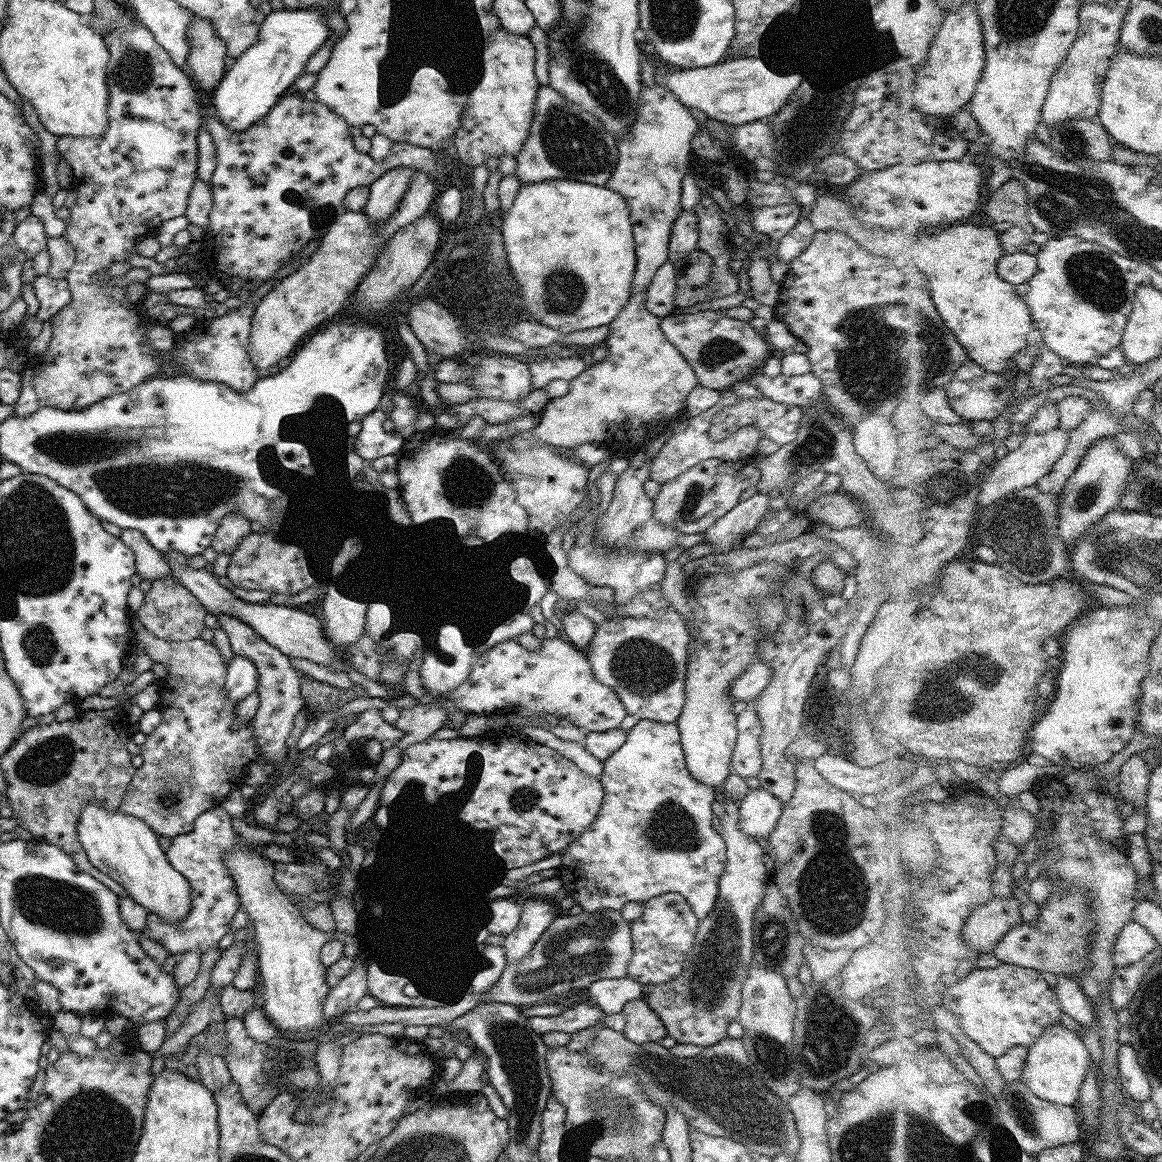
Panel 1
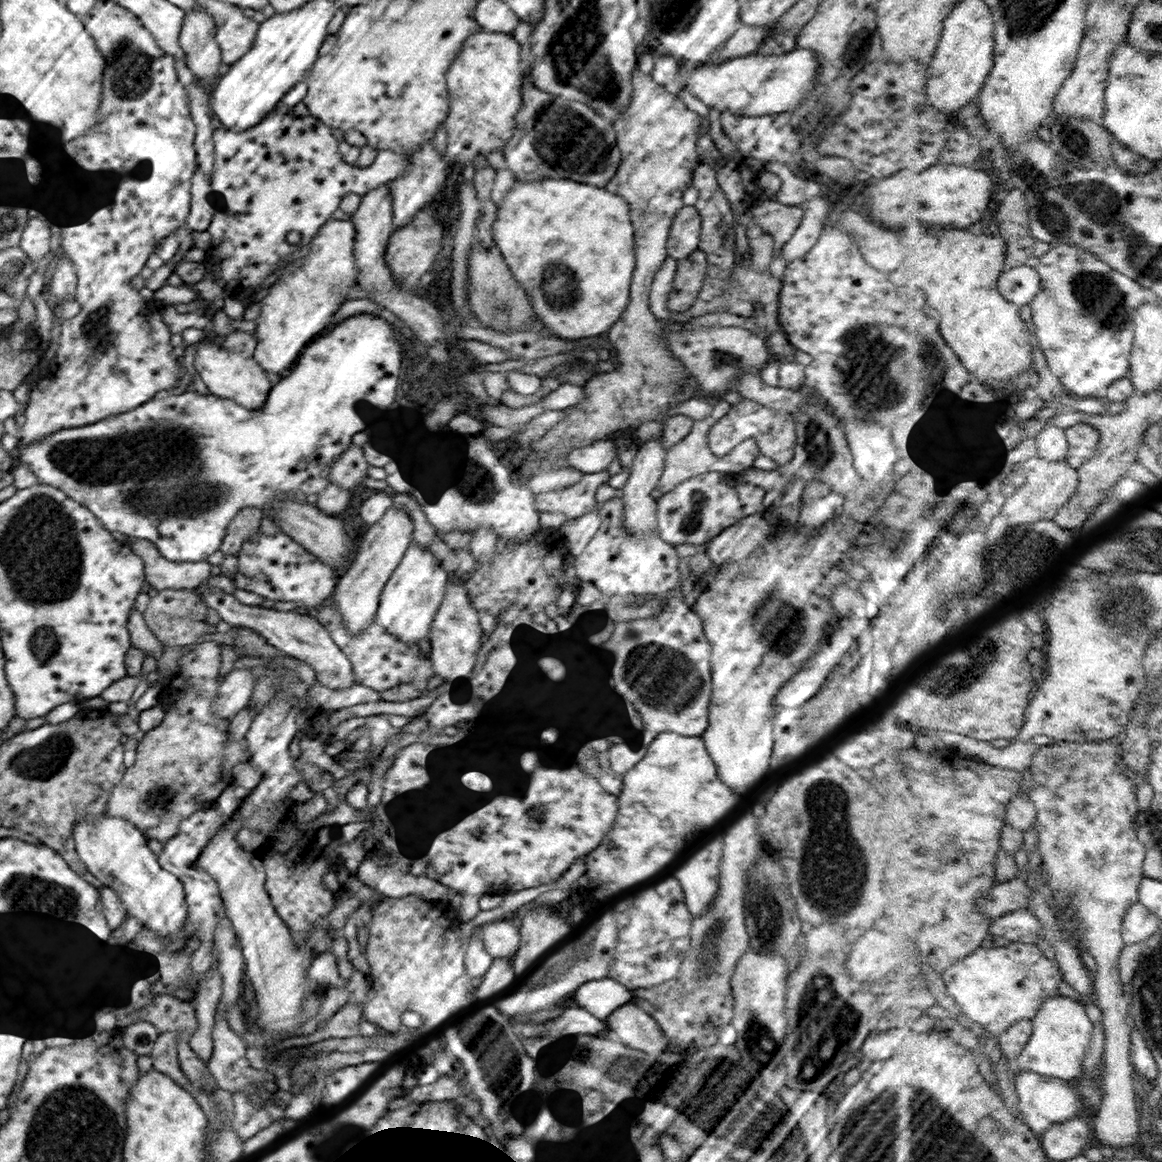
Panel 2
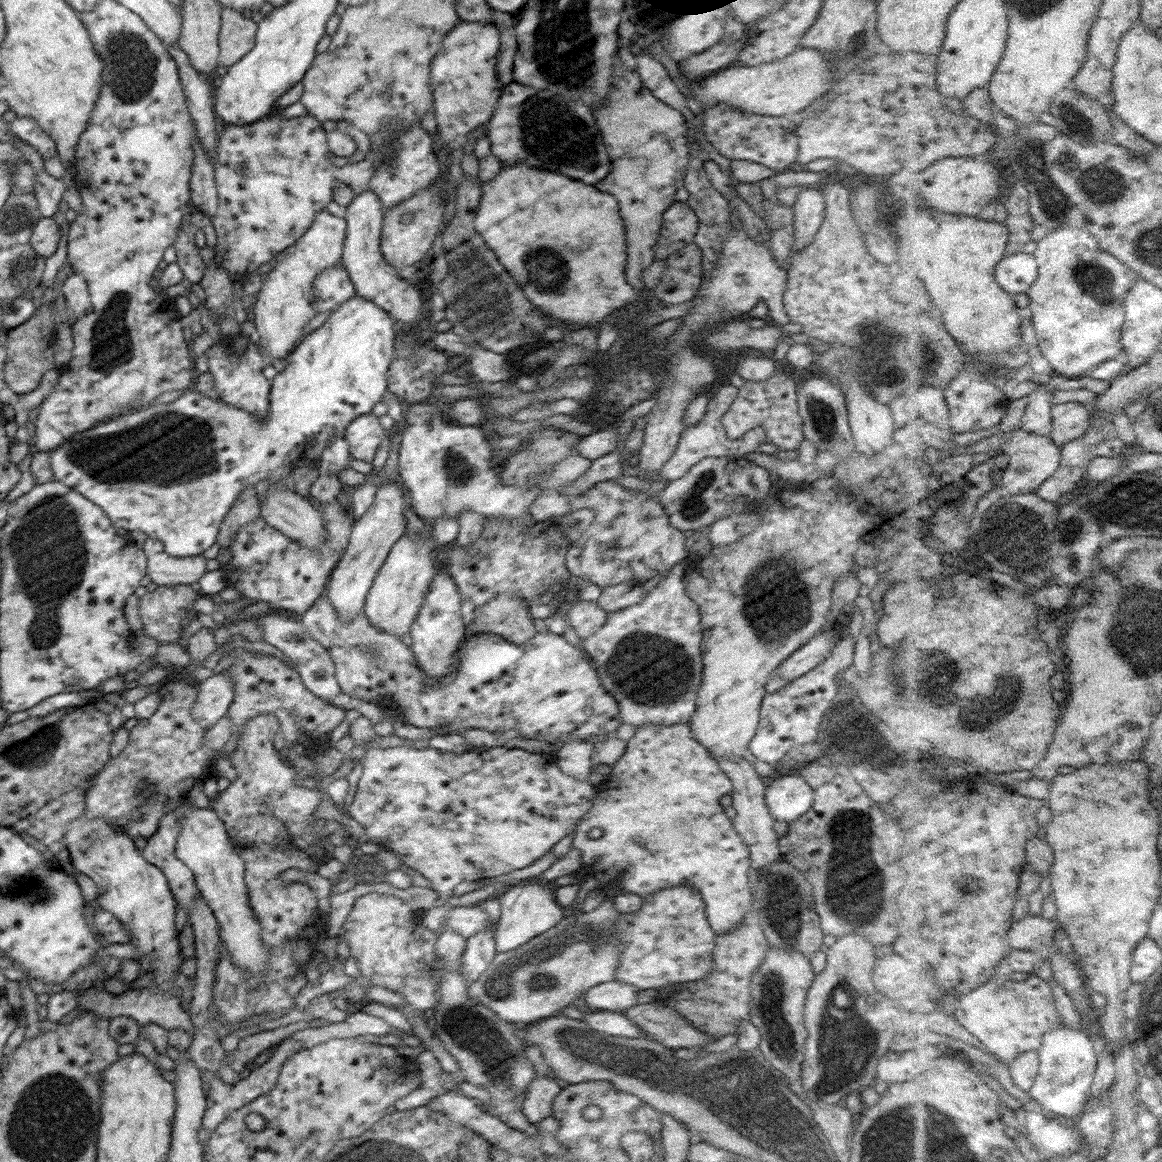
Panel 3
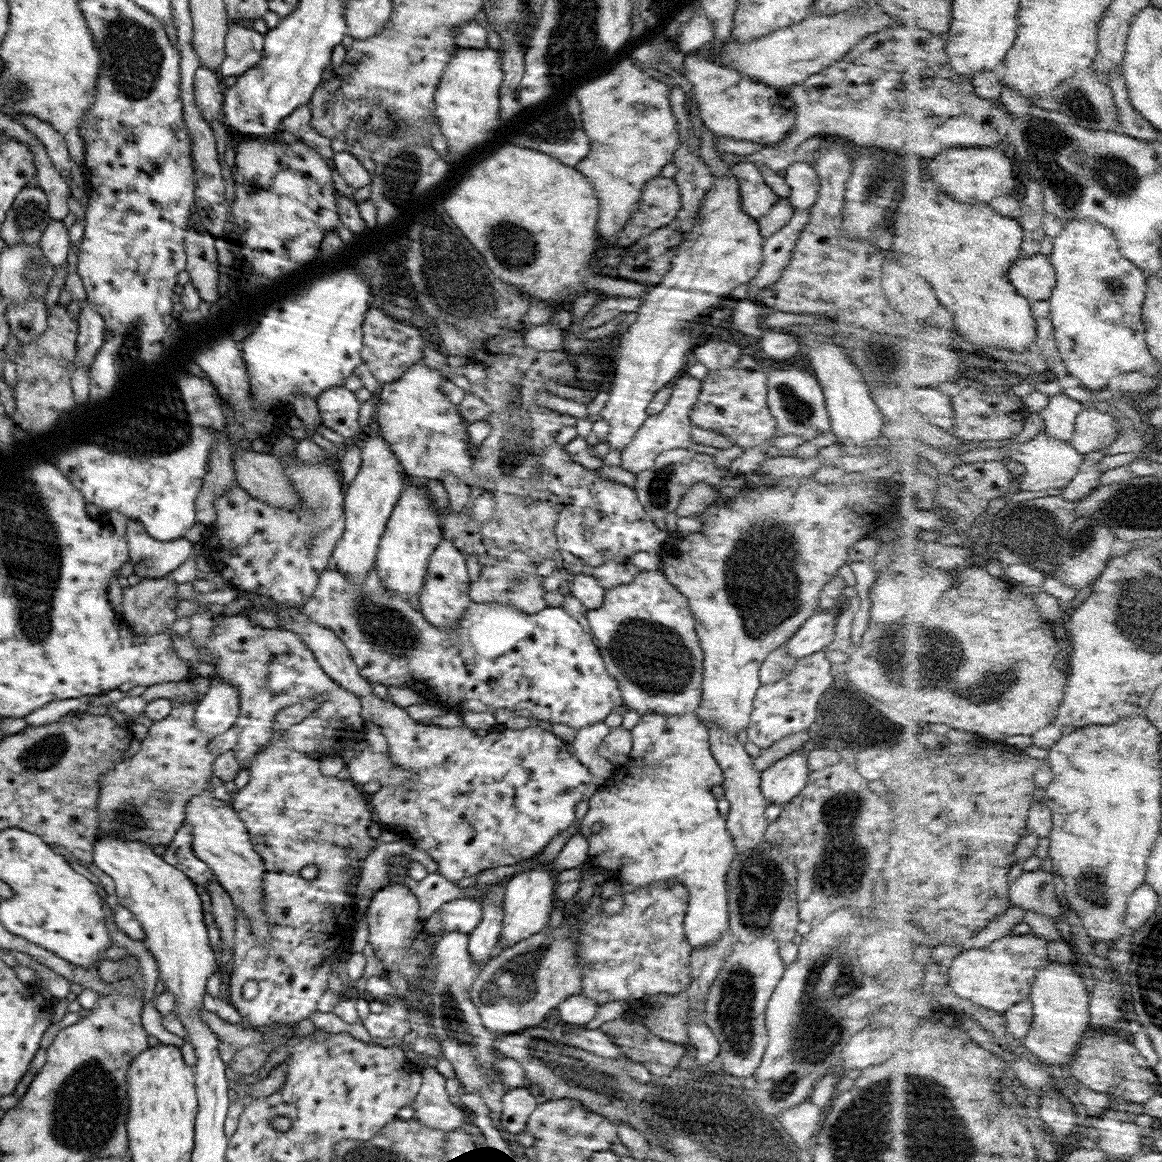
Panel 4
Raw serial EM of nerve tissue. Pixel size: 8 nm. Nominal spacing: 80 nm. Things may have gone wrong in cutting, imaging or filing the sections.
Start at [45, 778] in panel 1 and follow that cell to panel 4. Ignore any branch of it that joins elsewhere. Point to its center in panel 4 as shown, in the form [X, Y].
[44, 784]

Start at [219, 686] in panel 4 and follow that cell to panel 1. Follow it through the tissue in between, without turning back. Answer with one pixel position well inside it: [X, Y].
[242, 680]

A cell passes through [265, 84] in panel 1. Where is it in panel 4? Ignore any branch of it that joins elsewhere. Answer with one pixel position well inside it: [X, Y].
[294, 63]

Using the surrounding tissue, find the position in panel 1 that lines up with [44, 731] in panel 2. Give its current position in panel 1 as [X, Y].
[46, 733]

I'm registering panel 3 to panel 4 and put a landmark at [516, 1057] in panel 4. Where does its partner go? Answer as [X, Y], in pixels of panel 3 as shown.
[535, 1045]

